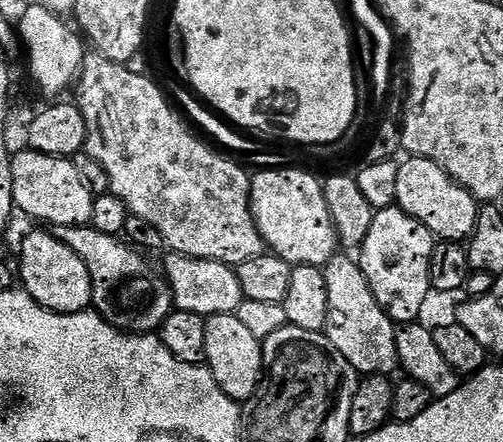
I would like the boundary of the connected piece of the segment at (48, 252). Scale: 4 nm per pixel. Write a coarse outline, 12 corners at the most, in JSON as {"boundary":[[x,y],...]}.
{"boundary":[[31,232],[22,287],[51,312],[92,307],[85,262],[58,235]]}

